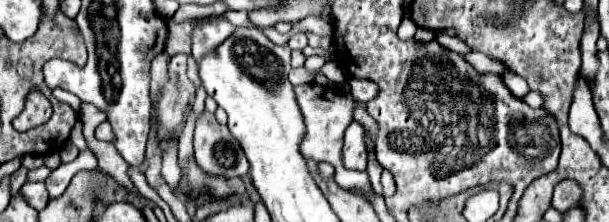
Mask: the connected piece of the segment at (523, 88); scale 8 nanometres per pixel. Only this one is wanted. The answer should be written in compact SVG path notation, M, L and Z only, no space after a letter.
M506 70L506 72L502 74L502 78L504 78L504 84L510 88L510 92L512 92L514 96L524 98L524 96L530 92L530 88L528 88L526 80L524 80L522 76L518 76L518 74L514 74L514 72Z

